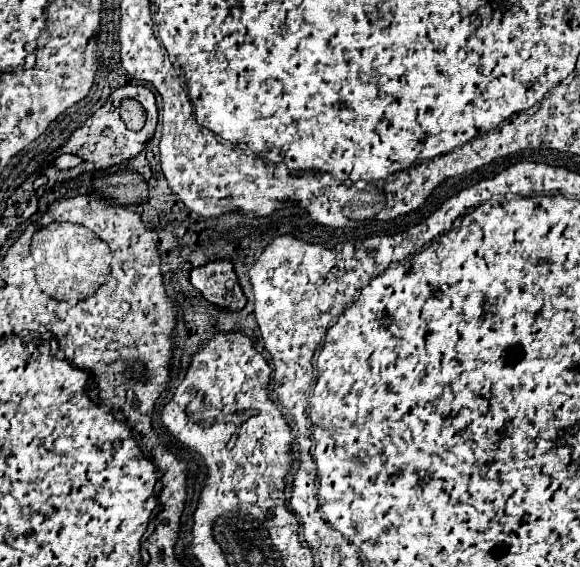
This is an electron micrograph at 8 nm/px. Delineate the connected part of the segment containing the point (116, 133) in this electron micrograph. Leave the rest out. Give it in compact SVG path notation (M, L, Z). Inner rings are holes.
M125 86L125 88L119 88L115 90L109 100L93 114L93 118L89 118L85 122L83 128L75 130L75 134L69 138L69 142L59 150L59 154L77 154L83 162L79 164L79 172L101 172L101 170L109 170L111 166L117 166L125 160L131 160L135 158L143 148L145 144L153 138L155 134L155 126L157 126L157 106L155 106L155 96L149 88L145 86ZM125 98L131 98L131 100L137 100L141 103L141 106L147 106L147 124L143 130L139 132L131 132L125 128L121 116L119 116L119 108L121 108L121 102Z

